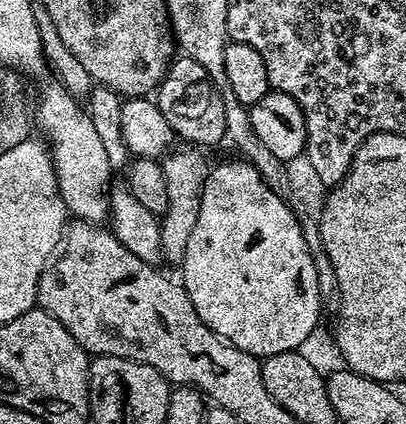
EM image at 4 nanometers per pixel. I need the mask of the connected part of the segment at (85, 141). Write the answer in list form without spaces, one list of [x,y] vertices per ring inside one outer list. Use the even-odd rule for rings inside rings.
[[[53,82],[42,92],[38,102],[36,99],[35,126],[46,134],[44,137],[53,156],[53,166],[57,169],[57,187],[65,201],[66,211],[83,222],[104,223],[109,216],[109,177],[114,177],[115,171],[107,160],[95,124],[91,124],[88,109],[82,103],[80,106],[59,83]]]

